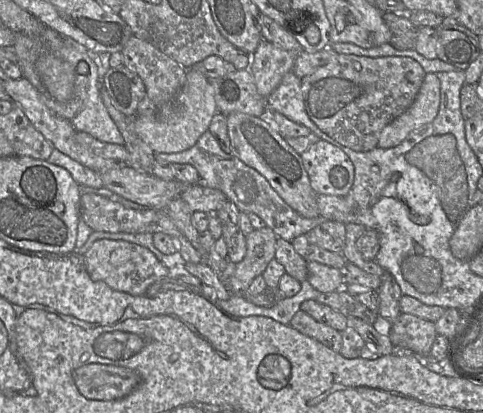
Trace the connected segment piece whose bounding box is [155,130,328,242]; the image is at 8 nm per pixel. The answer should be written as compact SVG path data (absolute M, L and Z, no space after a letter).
M210 130L203 133L197 143L191 148L176 153L155 153L155 158L158 160L164 160L170 164L180 163L192 165L199 174L200 184L209 188L220 190L224 193L228 200L232 201L238 207L241 212L251 212L256 214L264 221L265 225L276 234L277 237L289 242L300 235L305 235L322 222L328 221L321 216L316 218L305 218L297 213L278 195L265 177L263 177L254 168L246 165L232 153L224 152L220 147L218 140L213 136Z

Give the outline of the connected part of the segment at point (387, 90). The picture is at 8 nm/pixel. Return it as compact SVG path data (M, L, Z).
M337 54L301 79L305 109L310 119L340 144L357 152L378 147L381 131L414 102L426 73L410 57L366 57Z

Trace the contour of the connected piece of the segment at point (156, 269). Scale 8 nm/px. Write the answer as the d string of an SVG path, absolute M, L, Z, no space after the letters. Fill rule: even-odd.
M96 240L84 255L86 270L93 281L102 281L110 288L133 296L143 295L156 281L170 275L170 270L146 247L124 240Z

